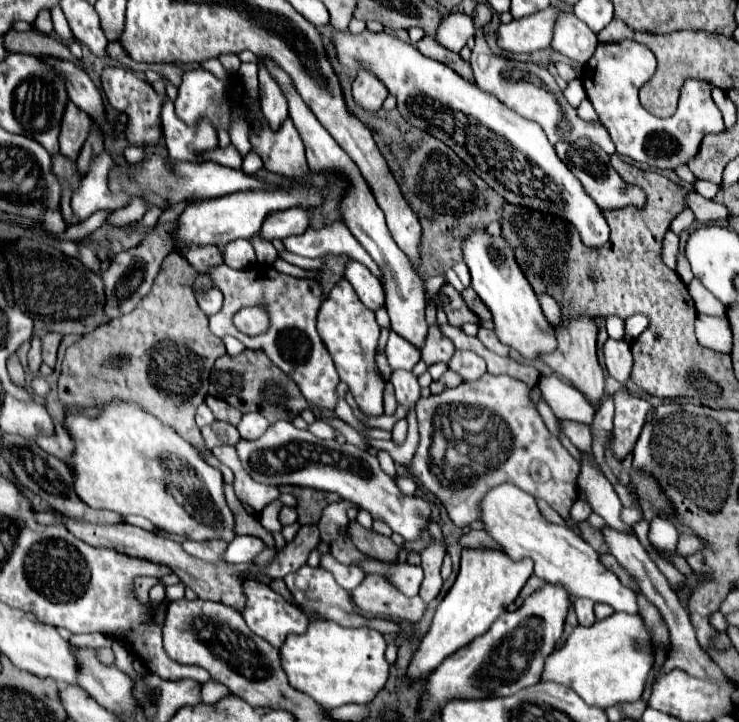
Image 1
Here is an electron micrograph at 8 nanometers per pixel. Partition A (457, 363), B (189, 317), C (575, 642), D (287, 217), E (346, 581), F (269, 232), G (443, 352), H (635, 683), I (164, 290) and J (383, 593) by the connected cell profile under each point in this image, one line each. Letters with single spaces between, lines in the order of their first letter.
A
B I
C H
D F
E
G
J

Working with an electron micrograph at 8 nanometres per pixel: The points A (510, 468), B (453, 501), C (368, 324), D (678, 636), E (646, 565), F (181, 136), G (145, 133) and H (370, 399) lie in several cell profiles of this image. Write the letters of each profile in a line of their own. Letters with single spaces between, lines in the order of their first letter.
A B
C H
D E
F
G

